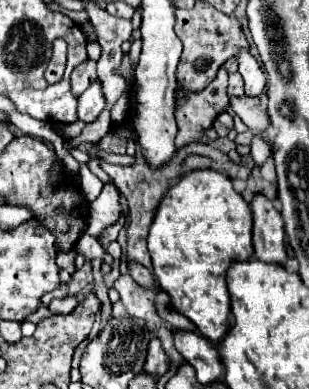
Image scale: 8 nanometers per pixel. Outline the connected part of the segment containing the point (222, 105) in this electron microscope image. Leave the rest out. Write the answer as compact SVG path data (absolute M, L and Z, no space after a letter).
M222 66L212 84L202 92L190 96L176 96L178 98L176 106L178 136L174 140L176 150L184 148L190 142L200 142L204 130L214 126L216 116L228 110L230 98L226 94L226 86L228 86L228 72Z

